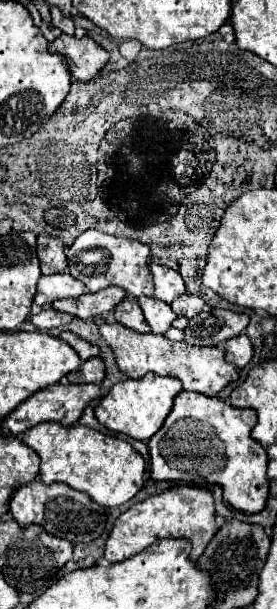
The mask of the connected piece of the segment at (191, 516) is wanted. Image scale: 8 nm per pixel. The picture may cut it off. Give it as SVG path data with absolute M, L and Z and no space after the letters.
M172 485L170 489L152 495L130 509L126 509L114 523L114 529L106 541L104 557L110 563L118 563L138 555L156 539L162 537L188 537L192 539L192 555L190 559L198 559L212 537L218 533L216 525L216 509L214 509L214 495L210 487L190 487L190 485Z

